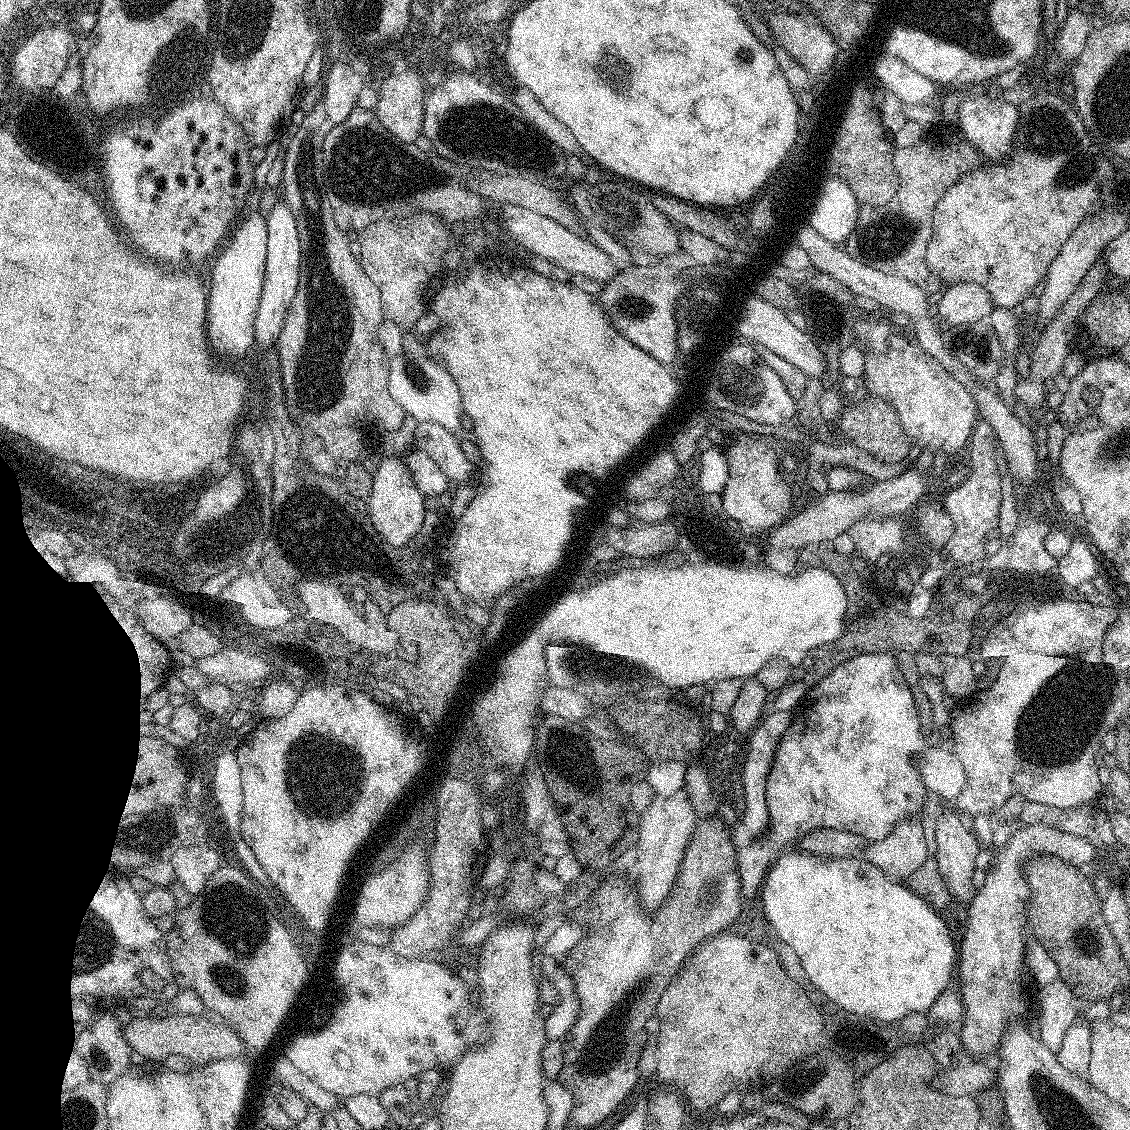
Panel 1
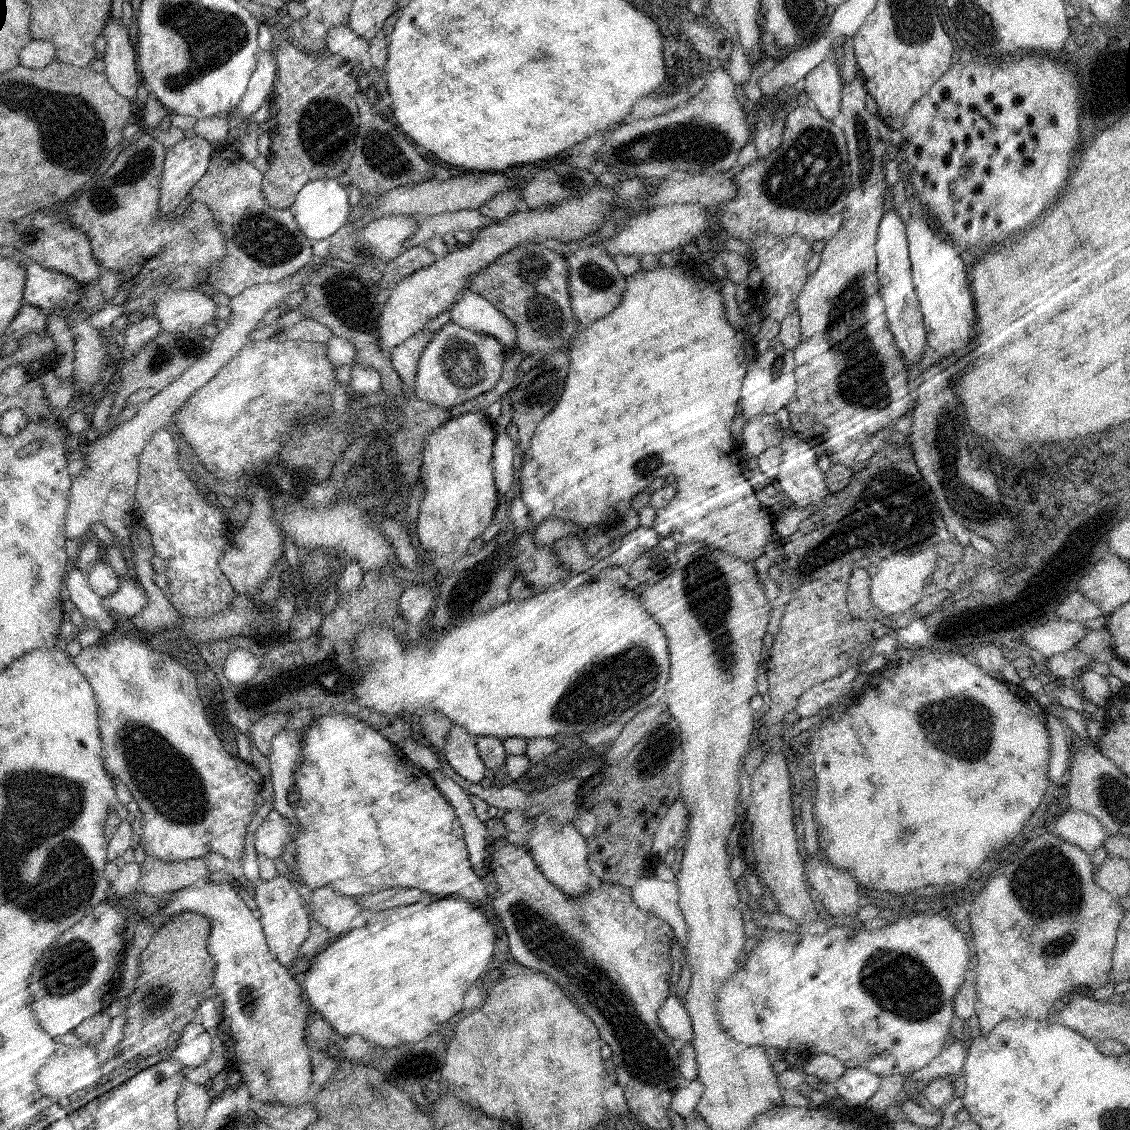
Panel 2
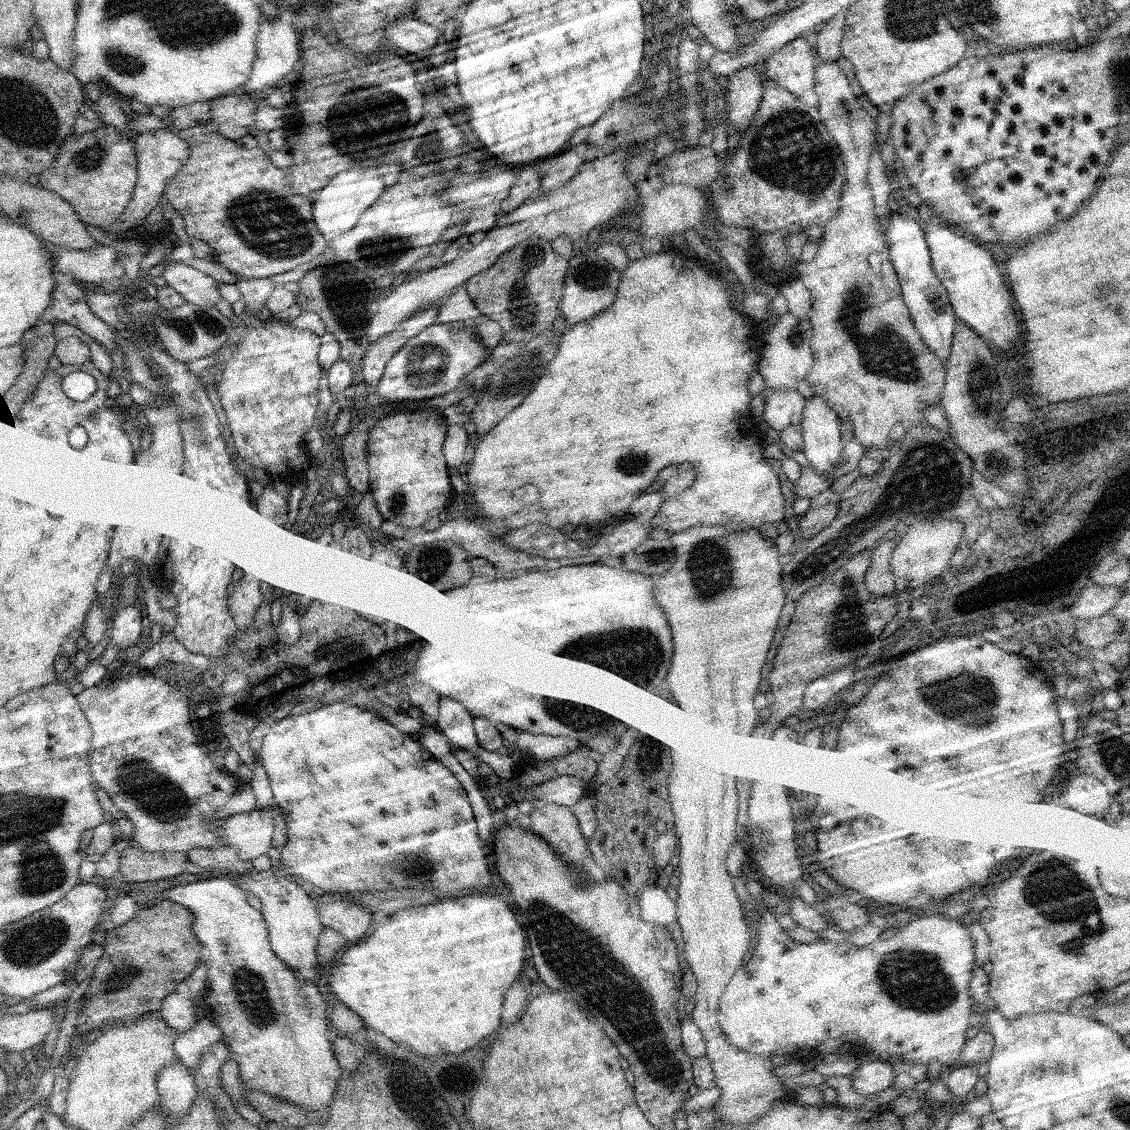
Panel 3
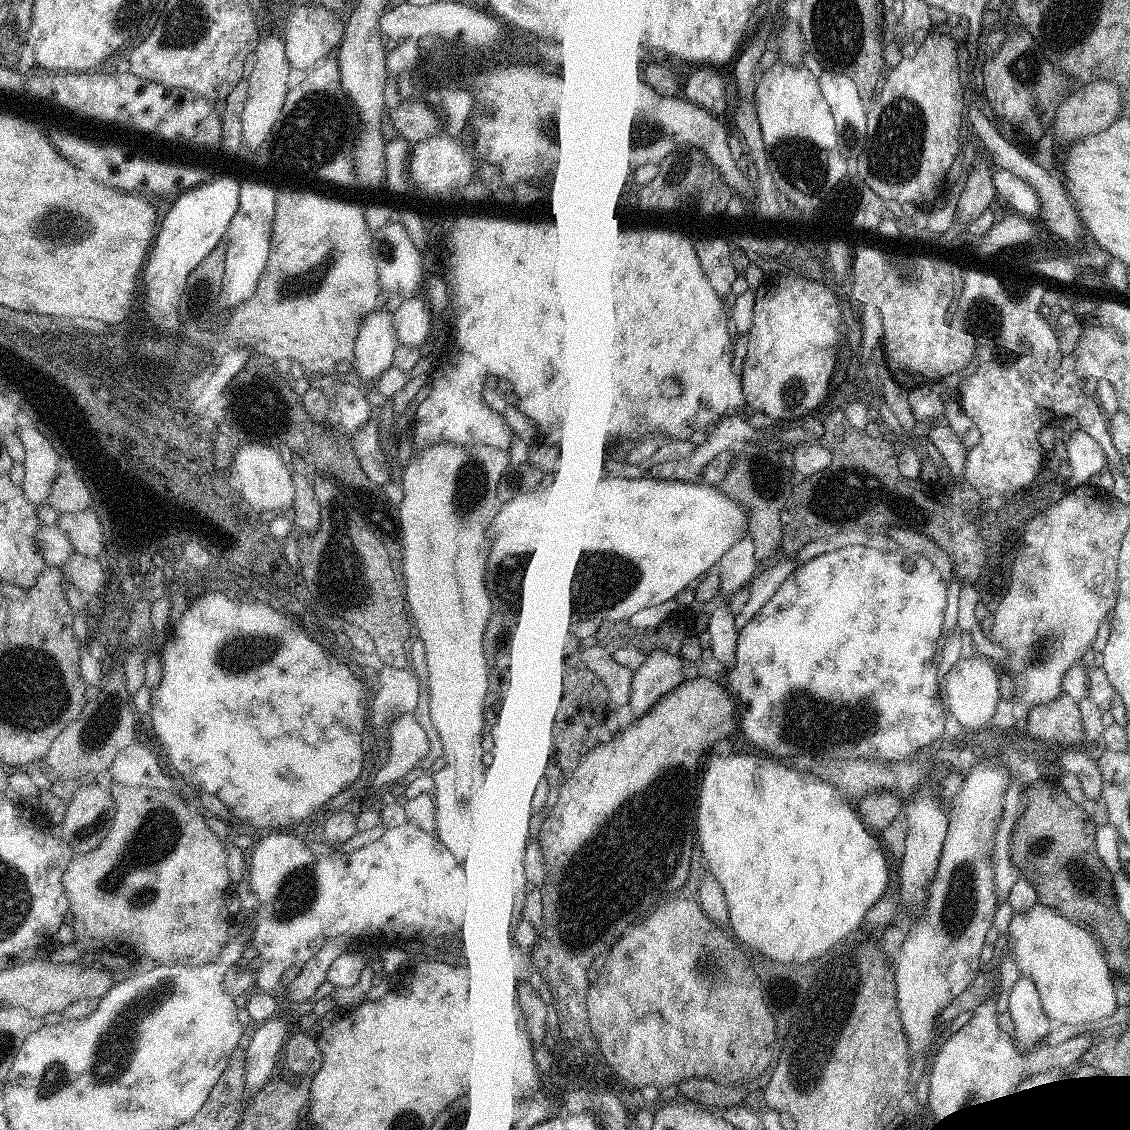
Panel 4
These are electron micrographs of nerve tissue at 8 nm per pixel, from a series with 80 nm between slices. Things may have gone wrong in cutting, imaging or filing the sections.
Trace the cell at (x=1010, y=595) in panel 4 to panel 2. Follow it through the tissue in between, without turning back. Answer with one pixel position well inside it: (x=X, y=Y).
(x=156, y=734)

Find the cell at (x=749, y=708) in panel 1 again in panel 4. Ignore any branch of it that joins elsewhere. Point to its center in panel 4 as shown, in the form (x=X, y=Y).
(x=736, y=566)

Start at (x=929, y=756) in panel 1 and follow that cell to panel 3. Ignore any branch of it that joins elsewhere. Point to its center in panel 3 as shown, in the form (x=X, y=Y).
(x=249, y=831)

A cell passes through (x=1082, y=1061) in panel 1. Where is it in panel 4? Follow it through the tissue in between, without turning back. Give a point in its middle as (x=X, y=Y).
(x=1031, y=1024)

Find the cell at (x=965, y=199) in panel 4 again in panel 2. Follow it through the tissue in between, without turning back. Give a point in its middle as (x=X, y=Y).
(x=184, y=311)

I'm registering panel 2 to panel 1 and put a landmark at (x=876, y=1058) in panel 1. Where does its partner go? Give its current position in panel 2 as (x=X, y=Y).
(x=394, y=1085)

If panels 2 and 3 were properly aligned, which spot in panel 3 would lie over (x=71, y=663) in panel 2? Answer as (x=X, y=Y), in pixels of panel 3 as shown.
(x=67, y=702)

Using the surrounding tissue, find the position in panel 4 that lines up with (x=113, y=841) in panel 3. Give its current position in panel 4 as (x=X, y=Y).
(x=1090, y=697)

